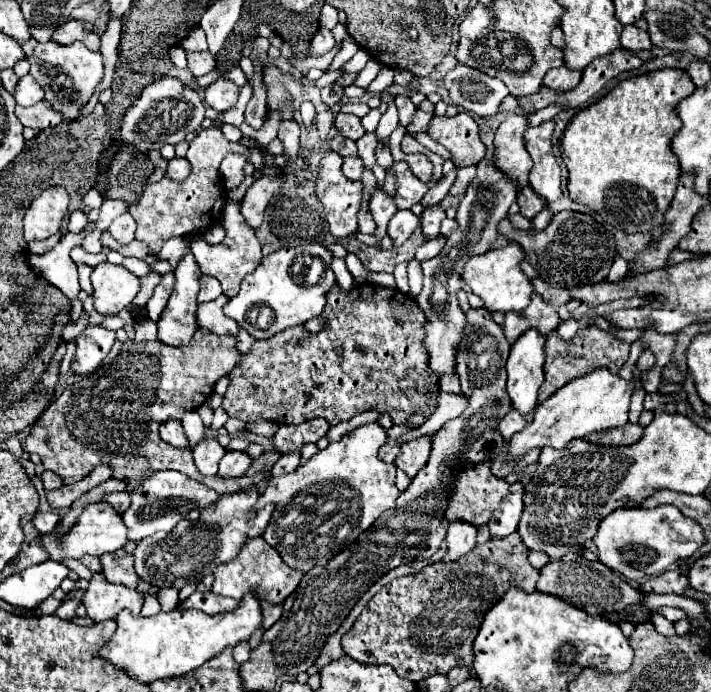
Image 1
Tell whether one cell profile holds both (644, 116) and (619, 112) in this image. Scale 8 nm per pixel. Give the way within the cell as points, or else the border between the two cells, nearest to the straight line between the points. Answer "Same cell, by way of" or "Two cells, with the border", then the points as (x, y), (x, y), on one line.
Same cell, by way of (632, 115)

